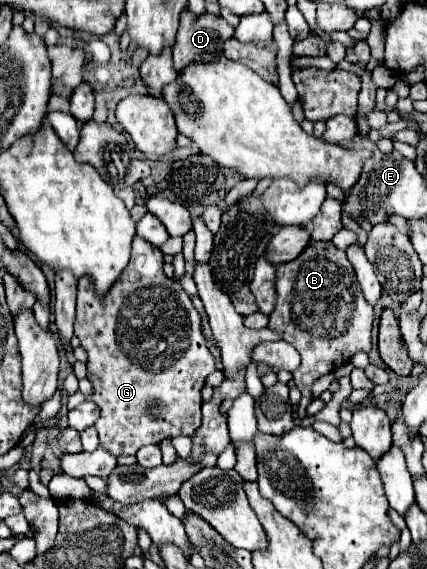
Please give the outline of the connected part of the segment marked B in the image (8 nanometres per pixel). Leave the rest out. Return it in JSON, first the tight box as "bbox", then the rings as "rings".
{"bbox":[268,242,374,418],"rings":[[[310,242],[310,246],[296,260],[280,264],[276,268],[276,290],[278,290],[278,302],[276,302],[276,310],[270,316],[268,328],[276,330],[302,356],[302,364],[294,372],[294,384],[302,392],[302,400],[298,404],[298,418],[304,418],[306,408],[312,402],[312,392],[310,392],[312,384],[320,376],[334,372],[336,364],[346,364],[352,358],[352,354],[360,350],[370,352],[374,308],[364,300],[364,294],[360,292],[360,284],[356,280],[352,264],[346,258],[346,252],[338,250],[332,242]]]}

